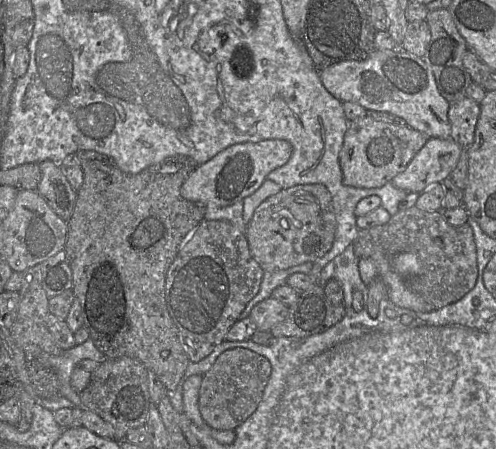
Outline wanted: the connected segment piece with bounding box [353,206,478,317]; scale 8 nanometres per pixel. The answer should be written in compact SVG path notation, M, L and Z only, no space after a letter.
M417 206L400 209L391 215L387 223L360 229L353 241L353 247L359 259L372 259L378 269L379 276L368 285L367 311L371 317L377 317L380 300L388 299L382 275L390 269L390 258L401 252L414 253L420 259L420 272L407 277L406 284L431 307L431 310L459 301L477 282L477 250L473 229L468 223L451 225L445 220L442 211L426 211Z

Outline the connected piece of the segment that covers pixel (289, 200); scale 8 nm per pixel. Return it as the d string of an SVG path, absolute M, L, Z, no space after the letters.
M322 184L296 185L281 189L265 199L255 210L245 236L253 258L265 272L285 270L315 262L332 247L337 221L332 197Z

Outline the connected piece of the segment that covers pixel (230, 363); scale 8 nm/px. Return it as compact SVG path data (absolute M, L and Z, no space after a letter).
M236 347L221 353L200 386L198 404L204 421L217 430L236 429L257 409L271 371L270 361L249 349Z

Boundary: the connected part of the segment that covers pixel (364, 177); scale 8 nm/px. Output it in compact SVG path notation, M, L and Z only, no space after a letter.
M365 115L349 121L339 153L343 183L356 188L380 188L404 171L430 137L406 124L395 125Z

